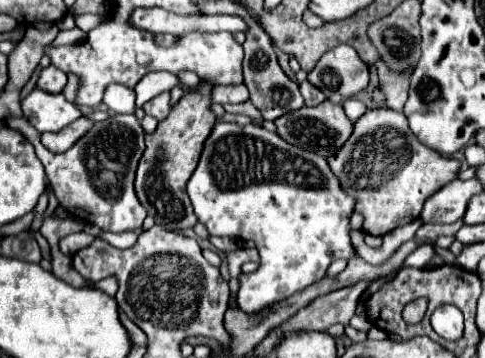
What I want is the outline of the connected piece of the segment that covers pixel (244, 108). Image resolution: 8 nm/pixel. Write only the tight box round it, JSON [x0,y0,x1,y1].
[223,101,263,125]

